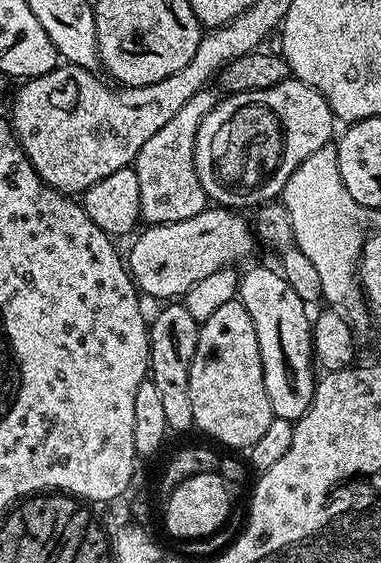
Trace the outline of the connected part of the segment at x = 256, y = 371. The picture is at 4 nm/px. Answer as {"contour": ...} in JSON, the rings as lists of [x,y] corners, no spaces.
{"contour":[[[238,298],[225,301],[202,323],[197,349],[189,369],[189,401],[193,401],[195,427],[227,447],[249,449],[273,418],[261,365],[261,349],[253,317]]]}

